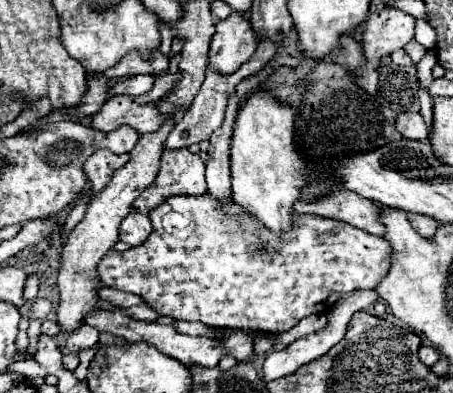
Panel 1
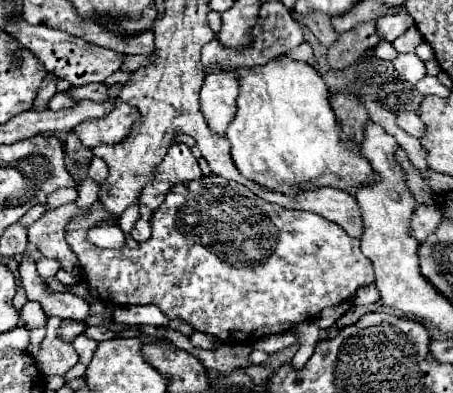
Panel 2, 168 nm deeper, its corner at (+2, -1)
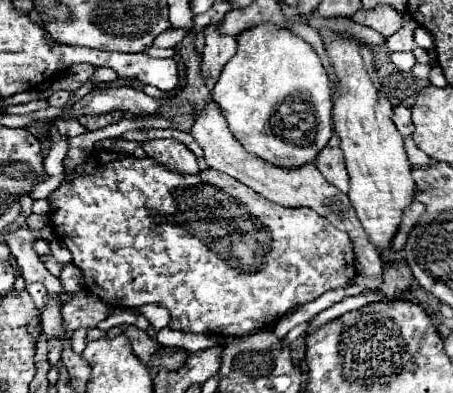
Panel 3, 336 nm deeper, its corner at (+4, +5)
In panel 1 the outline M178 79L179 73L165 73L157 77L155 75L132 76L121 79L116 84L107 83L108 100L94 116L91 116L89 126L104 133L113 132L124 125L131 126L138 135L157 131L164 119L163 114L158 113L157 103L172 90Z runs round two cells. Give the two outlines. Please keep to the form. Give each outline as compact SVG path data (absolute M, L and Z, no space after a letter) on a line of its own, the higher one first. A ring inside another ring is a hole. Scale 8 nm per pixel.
M179 73L160 74L160 76L155 77L151 92L141 95L117 95L108 97L106 103L101 106L94 116L91 116L89 126L94 128L94 130L99 130L99 132L104 133L113 132L113 130L121 128L124 125L131 126L133 130L138 132L138 135L157 131L164 119L163 114L158 113L157 103L172 90L172 87L178 79Z
M138 75L121 79L113 84L107 83L108 96L141 95L151 92L155 82L155 75Z

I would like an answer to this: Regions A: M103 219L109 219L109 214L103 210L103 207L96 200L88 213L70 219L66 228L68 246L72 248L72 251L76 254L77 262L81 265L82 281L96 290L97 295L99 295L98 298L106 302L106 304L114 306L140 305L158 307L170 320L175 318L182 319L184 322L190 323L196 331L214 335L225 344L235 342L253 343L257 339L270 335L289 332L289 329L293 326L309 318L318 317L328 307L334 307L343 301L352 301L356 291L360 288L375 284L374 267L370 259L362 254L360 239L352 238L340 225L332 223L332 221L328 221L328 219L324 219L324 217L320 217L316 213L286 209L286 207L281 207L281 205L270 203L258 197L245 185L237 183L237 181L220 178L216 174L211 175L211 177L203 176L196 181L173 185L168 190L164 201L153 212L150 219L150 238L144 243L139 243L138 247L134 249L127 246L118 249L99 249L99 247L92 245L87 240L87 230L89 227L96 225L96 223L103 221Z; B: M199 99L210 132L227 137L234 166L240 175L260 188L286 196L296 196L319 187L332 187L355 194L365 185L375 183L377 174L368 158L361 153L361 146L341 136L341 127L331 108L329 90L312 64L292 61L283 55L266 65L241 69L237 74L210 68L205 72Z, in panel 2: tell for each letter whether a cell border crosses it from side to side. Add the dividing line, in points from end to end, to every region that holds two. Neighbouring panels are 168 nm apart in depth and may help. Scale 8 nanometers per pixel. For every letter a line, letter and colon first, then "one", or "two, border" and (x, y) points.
A: one
B: two, border (236, 74), (238, 84), (235, 100), (236, 111), (225, 130), (226, 135)

